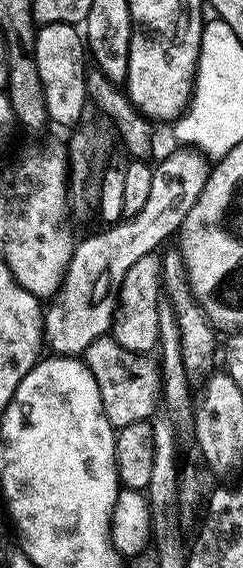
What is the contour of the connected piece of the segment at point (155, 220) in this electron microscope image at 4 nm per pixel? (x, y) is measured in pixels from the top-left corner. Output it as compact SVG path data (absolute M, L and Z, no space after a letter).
M177 147L162 161L156 162L151 179L151 195L147 195L147 204L139 215L130 217L116 227L107 227L103 233L97 233L90 241L76 242L73 260L69 262L69 271L60 294L57 309L44 314L43 337L54 354L81 355L95 338L102 336L101 321L93 317L89 304L101 297L109 289L109 272L113 265L127 270L133 263L148 253L160 250L160 245L169 236L180 230L187 211L199 199L203 187L209 178L210 162L206 154L193 147Z

